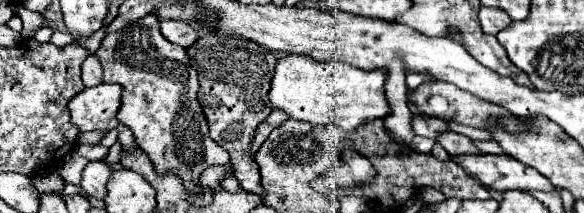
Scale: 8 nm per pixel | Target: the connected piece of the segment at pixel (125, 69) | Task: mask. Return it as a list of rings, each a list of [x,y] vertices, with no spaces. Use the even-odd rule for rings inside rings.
[[[145,16],[139,22],[123,28],[121,33],[106,35],[101,42],[101,48],[95,52],[95,56],[99,58],[103,66],[103,82],[123,86],[121,108],[117,112],[117,120],[119,124],[127,126],[133,132],[137,146],[149,156],[155,172],[159,176],[173,172],[191,194],[199,194],[201,190],[199,178],[203,170],[215,164],[227,164],[229,154],[209,138],[207,120],[197,102],[197,90],[199,90],[197,72],[189,66],[185,48],[171,44],[169,40],[161,36],[157,16]]]

